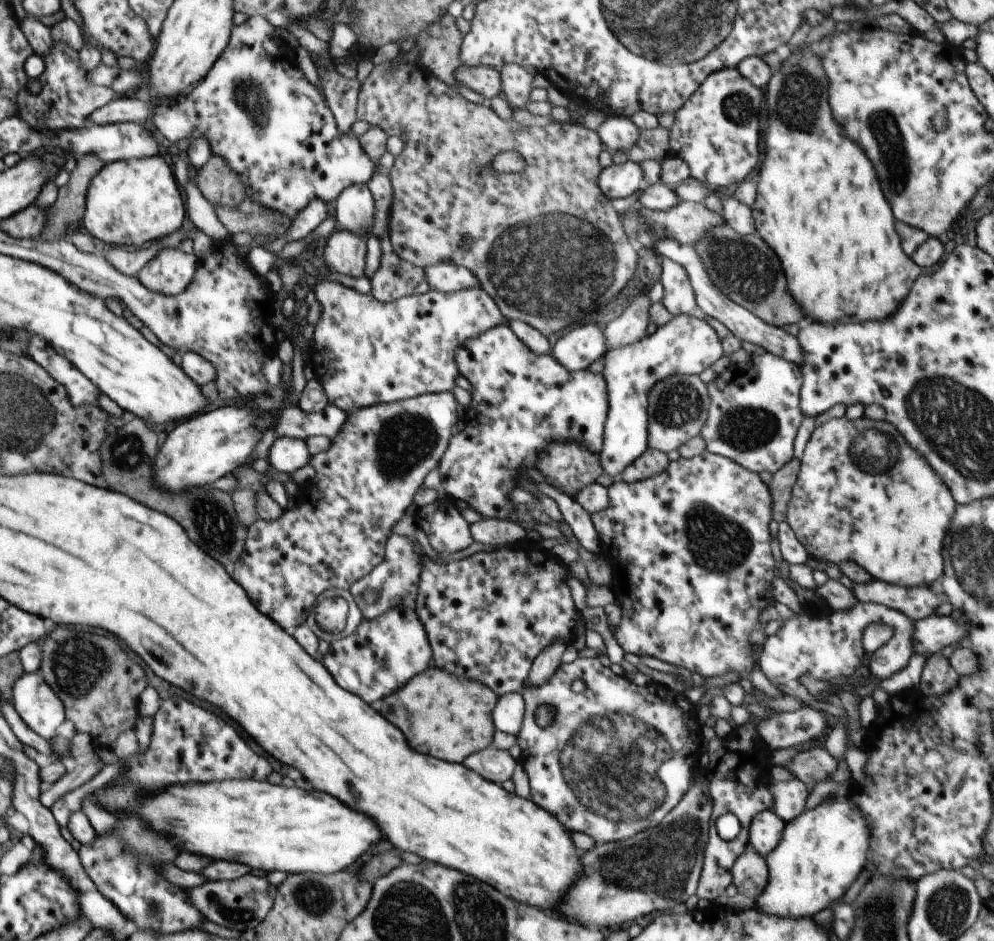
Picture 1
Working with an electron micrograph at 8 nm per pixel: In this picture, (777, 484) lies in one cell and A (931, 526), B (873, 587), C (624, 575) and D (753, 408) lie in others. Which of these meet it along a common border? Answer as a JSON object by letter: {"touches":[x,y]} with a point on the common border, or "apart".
{"A":{"touches":[791,490]},"B":"apart","C":{"touches":[772,502]},"D":{"touches":[783,465]}}

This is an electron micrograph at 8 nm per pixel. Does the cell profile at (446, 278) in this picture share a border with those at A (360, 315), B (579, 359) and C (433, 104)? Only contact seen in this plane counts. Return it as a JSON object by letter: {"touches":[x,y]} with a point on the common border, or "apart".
{"A":{"touches":[453,292]},"B":"apart","C":{"touches":[456,264]}}

